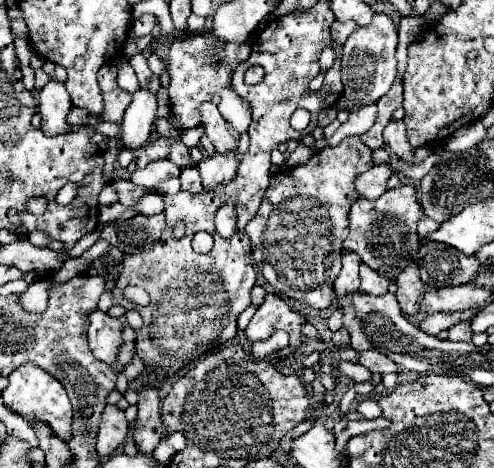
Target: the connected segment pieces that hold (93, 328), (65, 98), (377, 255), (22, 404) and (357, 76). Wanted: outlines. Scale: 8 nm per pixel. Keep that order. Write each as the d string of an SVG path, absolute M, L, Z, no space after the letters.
M93 309L89 315L89 347L93 355L107 365L113 363L117 357L117 349L123 343L121 331L123 325L117 317L111 317L101 309Z
M51 79L39 91L39 115L43 119L41 131L45 135L67 133L69 125L67 125L65 117L67 117L69 109L71 109L71 101L69 101L69 93L65 91L65 85Z
M411 185L389 189L379 199L359 197L359 201L351 205L349 235L343 241L343 249L359 253L365 265L375 269L377 273L385 273L389 281L395 281L399 269L403 269L409 259L417 259L419 249L417 219L421 215L423 211L417 203L417 191Z
M31 363L17 367L9 375L9 385L7 385L7 389L1 391L1 397L11 411L15 411L15 413L19 413L21 417L27 417L27 419L33 417L37 421L45 421L57 437L61 437L63 441L71 439L73 409L71 409L69 397L67 397L63 385L55 377L51 377L47 371L43 371L43 369L39 369L37 365L31 365Z
M375 13L373 21L365 27L357 27L355 33L343 45L343 95L357 105L369 105L379 101L393 85L397 77L397 61L395 61L395 47L397 47L397 27L387 13Z

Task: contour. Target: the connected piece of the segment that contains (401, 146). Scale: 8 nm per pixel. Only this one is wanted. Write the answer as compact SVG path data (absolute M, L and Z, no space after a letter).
M389 121L387 127L383 129L383 139L385 139L385 147L397 155L403 161L409 161L413 157L413 147L409 145L407 137L405 137L405 125L403 121Z

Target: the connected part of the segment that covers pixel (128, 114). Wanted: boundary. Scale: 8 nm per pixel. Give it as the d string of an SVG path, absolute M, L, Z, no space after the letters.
M139 89L133 95L121 123L121 145L129 151L139 151L147 145L157 115L157 97L147 89Z

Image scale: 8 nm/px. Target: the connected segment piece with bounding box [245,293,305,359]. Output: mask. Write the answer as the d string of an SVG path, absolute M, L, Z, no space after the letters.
M267 293L265 295L265 301L257 307L253 319L249 321L247 329L245 329L245 337L249 341L263 341L267 339L273 331L277 329L283 329L289 333L291 341L289 341L289 347L281 349L277 355L279 357L289 357L295 353L295 349L301 345L301 341L305 339L301 335L301 323L305 321L305 317L297 311L293 311L287 301L283 301L279 295L275 293Z

